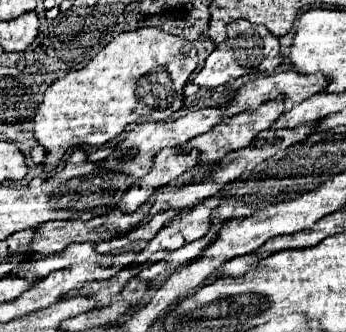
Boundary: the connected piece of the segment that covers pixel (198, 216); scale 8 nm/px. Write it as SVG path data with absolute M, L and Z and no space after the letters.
M219 194L205 200L203 204L191 208L187 214L181 214L179 218L171 220L169 226L165 226L143 252L137 254L137 262L145 264L153 252L159 250L177 250L183 244L189 244L193 240L203 238L211 228L211 210L219 204Z

